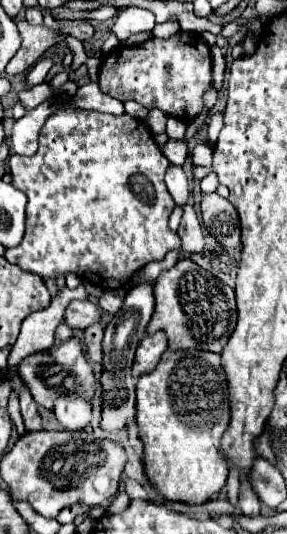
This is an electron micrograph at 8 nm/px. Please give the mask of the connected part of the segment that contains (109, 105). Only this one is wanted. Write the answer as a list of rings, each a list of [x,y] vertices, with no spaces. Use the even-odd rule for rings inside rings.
[[[89,82],[77,90],[77,94],[67,102],[77,110],[97,110],[105,114],[123,114],[123,102],[117,102],[115,98],[103,94],[95,82]]]

